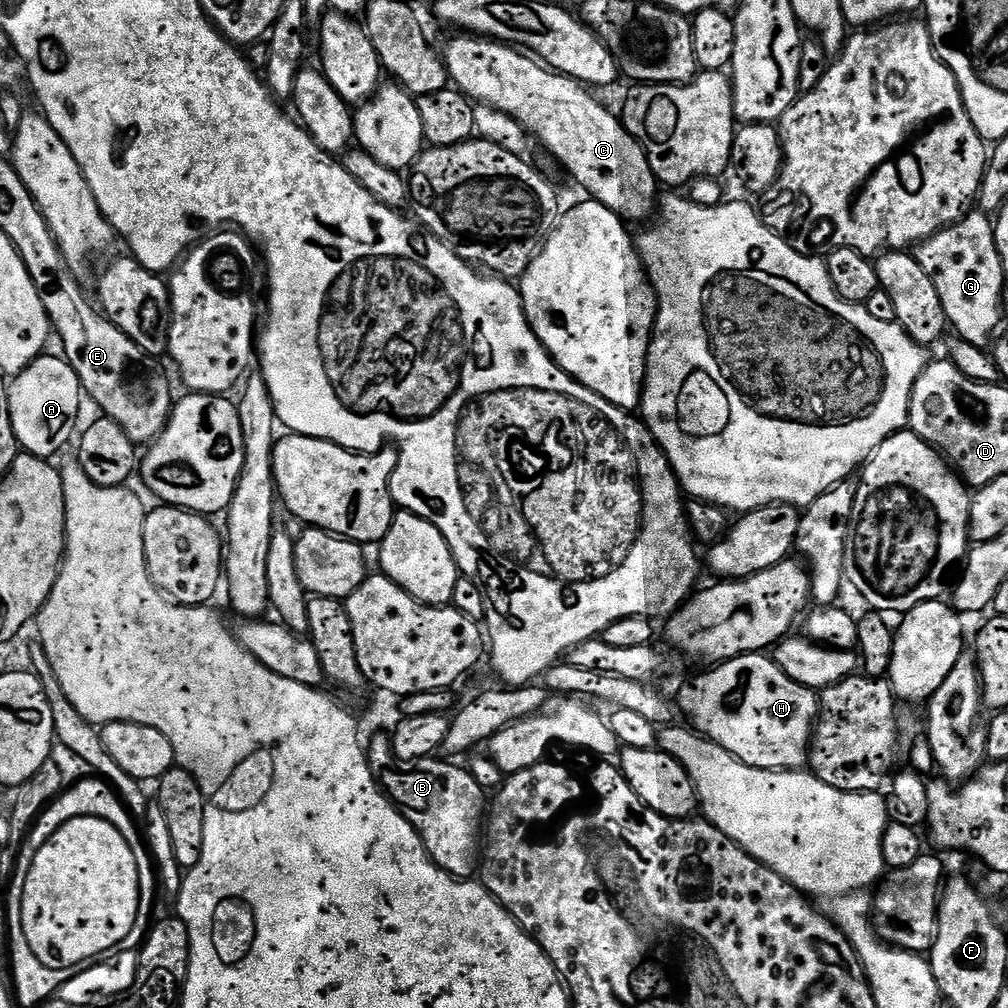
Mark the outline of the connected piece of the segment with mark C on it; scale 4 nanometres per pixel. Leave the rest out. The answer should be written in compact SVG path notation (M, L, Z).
M456 34L452 41L448 44L448 49L443 49L442 55L444 58L444 65L448 68L448 75L451 83L455 85L459 91L463 92L469 100L473 102L479 102L481 104L489 104L494 106L498 110L502 110L506 114L510 114L510 118L514 118L521 126L524 127L524 131L535 135L538 139L544 143L544 148L585 188L587 195L593 200L597 200L602 206L606 206L610 210L614 210L614 214L618 214L620 219L625 222L631 222L631 220L644 220L648 215L655 213L658 208L658 195L656 196L656 188L658 189L658 181L655 174L652 172L652 167L648 161L648 156L644 152L644 148L636 141L632 135L627 132L623 126L621 117L616 116L607 108L604 104L599 104L594 97L593 93L589 91L585 85L581 84L579 80L571 80L568 76L563 76L560 72L554 72L551 68L545 66L541 61L533 58L529 53L510 44L501 44L498 40L489 40L487 36L477 36L475 34Z

